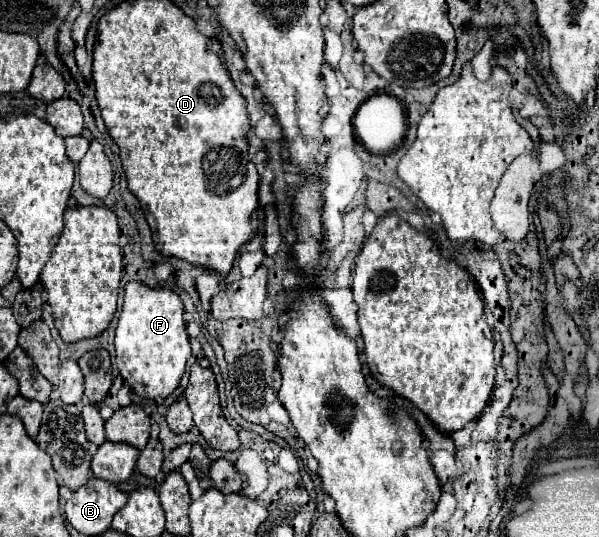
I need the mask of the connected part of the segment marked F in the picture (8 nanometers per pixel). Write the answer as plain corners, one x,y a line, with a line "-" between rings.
140,282
124,286
124,306
116,328
116,366
124,382
142,398
166,398
172,394
184,374
190,358
190,342
184,324
184,306
170,288
148,288

